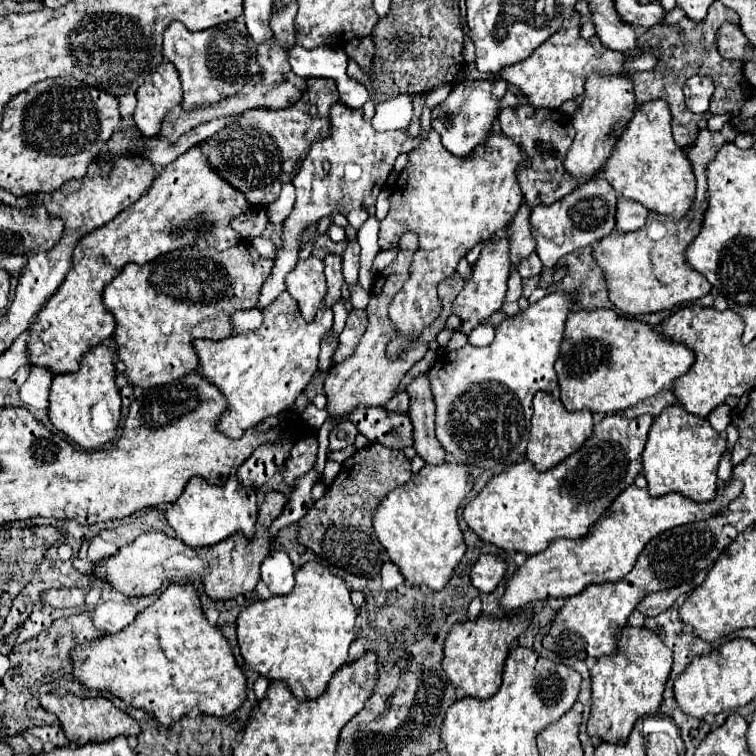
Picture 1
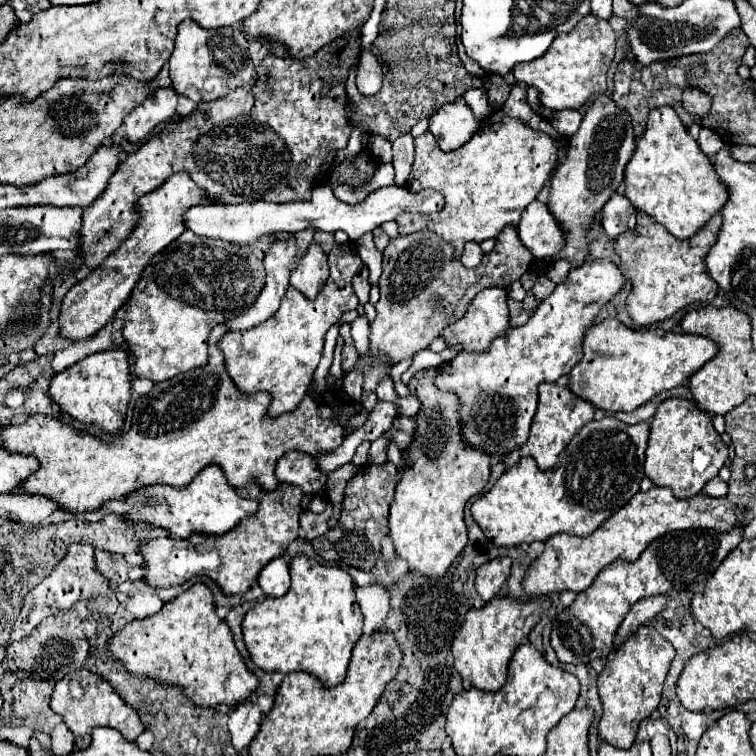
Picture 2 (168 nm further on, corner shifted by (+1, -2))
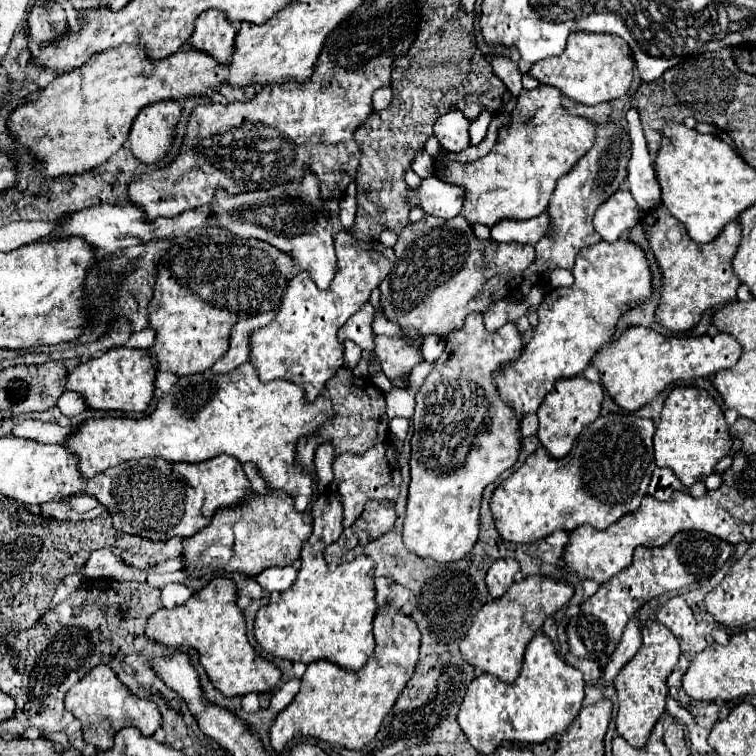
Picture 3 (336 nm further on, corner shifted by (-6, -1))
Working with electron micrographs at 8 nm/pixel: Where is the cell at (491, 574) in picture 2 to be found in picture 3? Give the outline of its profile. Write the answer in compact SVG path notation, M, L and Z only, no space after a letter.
M499 558L491 564L487 572L487 590L493 598L501 598L515 582L515 574L519 572L519 562L515 558Z

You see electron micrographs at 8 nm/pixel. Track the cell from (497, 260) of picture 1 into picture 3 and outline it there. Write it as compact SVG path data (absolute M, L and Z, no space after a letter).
M473 312L465 318L461 330L445 338L443 354L433 362L433 370L417 390L411 438L411 482L403 522L403 544L419 558L431 558L437 564L447 564L469 554L479 536L479 504L483 490L507 468L511 468L519 456L519 420L513 418L513 410L509 410L509 406L497 398L491 374L501 368L501 364L517 358L521 348L523 340L513 322L489 332L483 322L483 312Z

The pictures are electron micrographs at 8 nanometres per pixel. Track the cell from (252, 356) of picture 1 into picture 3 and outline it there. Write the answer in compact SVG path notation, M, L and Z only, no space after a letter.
M349 232L335 236L337 274L327 290L319 290L307 274L297 274L281 300L279 312L269 326L251 334L251 364L261 382L277 378L289 380L305 390L305 400L313 402L325 388L327 380L343 366L343 346L339 346L337 330L361 310L373 288L389 274L393 266L393 250L381 242L361 242Z

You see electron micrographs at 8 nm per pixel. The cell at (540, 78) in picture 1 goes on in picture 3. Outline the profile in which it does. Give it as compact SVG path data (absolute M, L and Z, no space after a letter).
M577 32L567 38L567 48L561 58L545 58L545 62L535 62L529 76L537 78L541 84L557 88L563 96L575 102L597 106L627 94L633 80L633 58L623 38L615 34Z

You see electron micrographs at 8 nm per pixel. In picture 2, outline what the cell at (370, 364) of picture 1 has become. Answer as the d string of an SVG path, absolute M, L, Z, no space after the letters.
M506 227L496 237L496 247L490 253L484 253L484 259L476 269L466 269L460 259L454 259L454 247L438 239L434 231L398 235L396 239L390 239L382 255L380 301L376 303L378 317L370 325L370 359L384 361L386 355L396 363L412 359L418 351L426 349L446 325L466 313L474 295L492 285L508 291L532 263L532 253L522 245L514 227Z

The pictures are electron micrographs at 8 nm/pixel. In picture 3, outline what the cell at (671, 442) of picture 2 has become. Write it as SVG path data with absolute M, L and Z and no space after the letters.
M677 386L671 390L661 412L653 444L657 466L671 468L683 486L693 486L707 478L733 446L719 404L705 390L695 386Z

